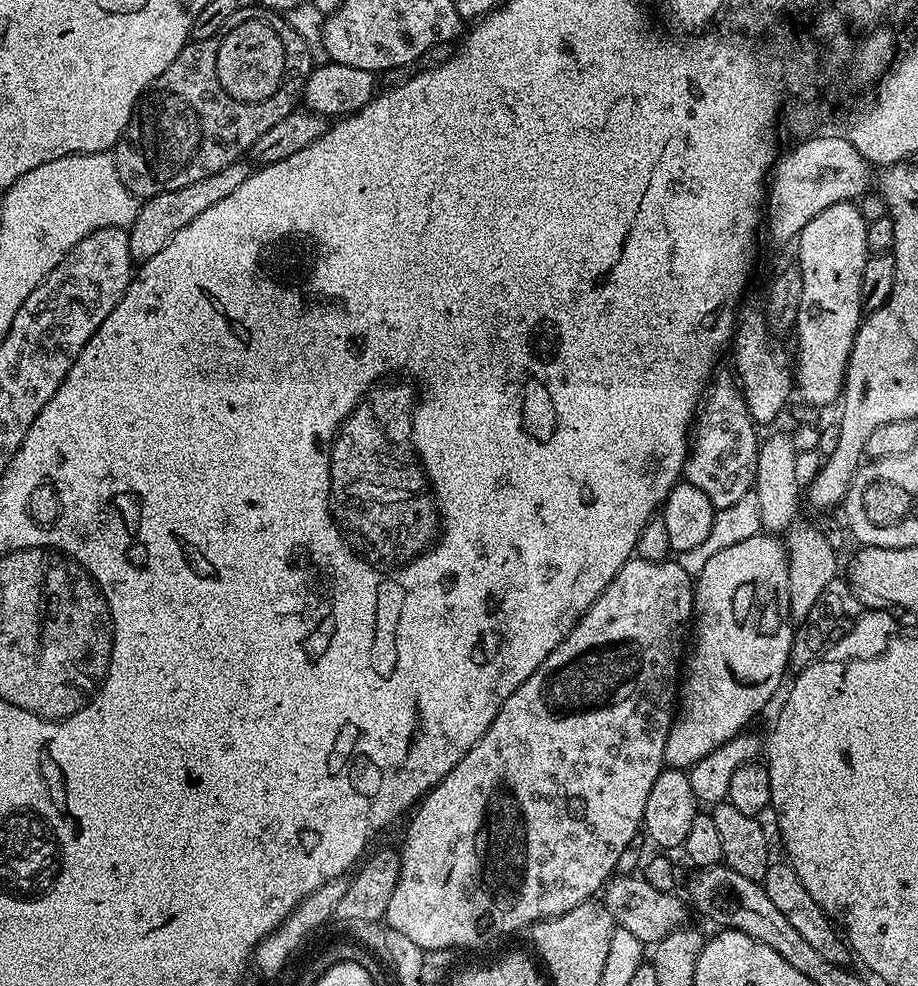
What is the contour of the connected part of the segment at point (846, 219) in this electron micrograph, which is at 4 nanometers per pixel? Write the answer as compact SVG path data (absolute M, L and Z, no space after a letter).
M839 200L822 214L810 218L794 241L795 261L802 272L803 291L798 305L794 384L808 404L824 408L841 399L846 388L848 360L860 329L862 270L869 258L866 246L868 222L855 203Z

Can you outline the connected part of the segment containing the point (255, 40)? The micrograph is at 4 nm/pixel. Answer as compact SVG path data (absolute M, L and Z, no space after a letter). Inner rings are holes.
M250 18L245 23L231 25L221 37L218 46L218 80L236 101L247 104L265 101L283 84L288 68L288 48L283 35L268 23Z

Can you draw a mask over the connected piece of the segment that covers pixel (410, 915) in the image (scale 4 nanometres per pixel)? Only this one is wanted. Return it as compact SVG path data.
M639 558L627 560L622 566L622 570L618 570L618 574L610 582L610 586L606 586L606 590L602 590L602 594L597 600L584 611L584 617L572 627L570 634L566 634L566 638L562 638L562 642L558 642L558 646L549 654L546 662L542 662L542 666L538 666L538 670L534 670L534 674L530 674L530 678L526 678L526 682L522 682L522 686L518 686L518 690L514 690L514 694L510 694L510 698L506 698L506 702L502 702L494 722L490 722L486 734L482 734L480 741L465 754L462 762L458 762L458 766L454 766L454 770L450 770L450 774L446 774L446 778L442 778L442 782L434 785L429 790L428 795L419 801L418 807L411 813L411 816L413 816L412 821L408 824L408 833L404 836L404 848L401 847L399 849L400 873L398 874L398 886L394 886L394 894L390 897L390 906L386 917L388 928L398 930L398 934L406 934L406 938L411 938L419 948L425 950L476 948L479 944L488 944L491 940L498 939L499 936L508 936L511 932L522 931L523 928L524 931L531 929L532 925L537 924L539 920L545 920L558 914L566 914L566 910L574 910L574 906L593 899L603 889L604 885L612 879L614 873L619 869L616 867L619 866L620 859L624 856L624 851L631 846L636 832L638 836L641 831L644 822L644 811L646 810L646 797L650 795L650 789L654 786L654 778L658 778L658 774L664 771L666 767L664 762L666 738L672 729L672 717L678 704L678 689L682 679L682 657L686 652L686 644L684 648L684 627L687 624L689 627L690 621L694 616L693 573L688 573L682 565L675 564L674 560L672 558L667 560L642 560Z

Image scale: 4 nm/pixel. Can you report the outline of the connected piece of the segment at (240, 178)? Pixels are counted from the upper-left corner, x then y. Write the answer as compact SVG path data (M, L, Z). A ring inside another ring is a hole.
M244 162L231 164L218 170L218 174L210 174L198 182L190 182L190 186L166 190L157 196L147 197L137 207L134 222L127 229L133 261L143 262L154 258L154 254L158 254L158 250L162 250L162 246L166 246L170 238L174 238L174 234L182 230L182 226L190 226L190 222L198 218L198 214L203 214L204 211L210 210L210 206L222 202L222 198L234 194L234 190L238 190L238 186L242 186L242 182L246 182L248 177L250 168L247 163L245 164Z

